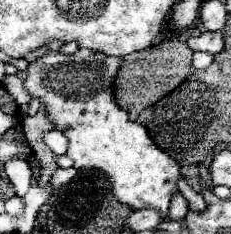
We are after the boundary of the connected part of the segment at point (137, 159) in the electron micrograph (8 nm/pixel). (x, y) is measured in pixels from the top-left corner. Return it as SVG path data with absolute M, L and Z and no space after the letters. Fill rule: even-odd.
M47 49L43 57L37 61L29 63L25 69L25 79L23 85L31 99L39 99L45 115L49 117L49 123L65 133L69 139L67 147L67 157L73 159L75 169L101 169L113 185L115 197L121 203L127 203L133 209L159 209L163 217L167 217L167 207L171 201L171 195L177 191L177 177L179 165L175 159L171 159L167 153L163 153L153 139L149 137L147 129L141 123L135 123L129 119L129 111L121 109L113 97L113 85L115 85L115 75L121 67L123 57L109 57L105 53L91 53L91 49L79 49L73 55L65 55L61 51Z

